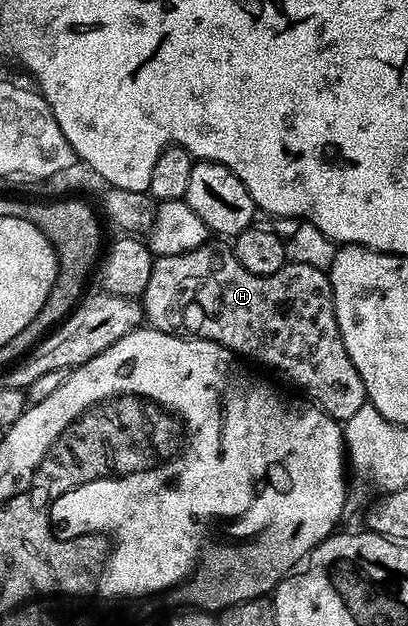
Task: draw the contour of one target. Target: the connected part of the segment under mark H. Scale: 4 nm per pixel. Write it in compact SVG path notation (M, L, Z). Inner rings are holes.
M207 242L184 254L155 259L152 274L148 276L148 286L140 297L145 323L162 332L216 342L247 361L255 360L278 372L284 383L303 388L311 396L307 397L334 420L345 422L352 418L352 414L368 401L364 382L356 366L352 366L352 358L348 358L348 350L344 350L344 342L340 338L329 275L316 266L289 262L276 270L276 274L252 274L240 266L233 251L226 249L225 252L214 243L218 242Z

